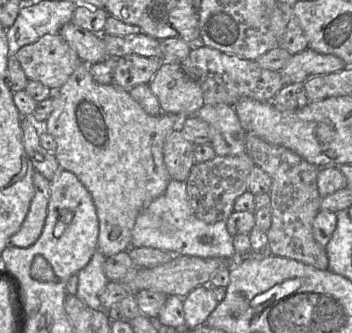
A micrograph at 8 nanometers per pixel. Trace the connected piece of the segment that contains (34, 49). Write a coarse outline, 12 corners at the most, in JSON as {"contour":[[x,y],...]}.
{"contour":[[59,34],[16,53],[28,80],[57,91],[82,61]]}

